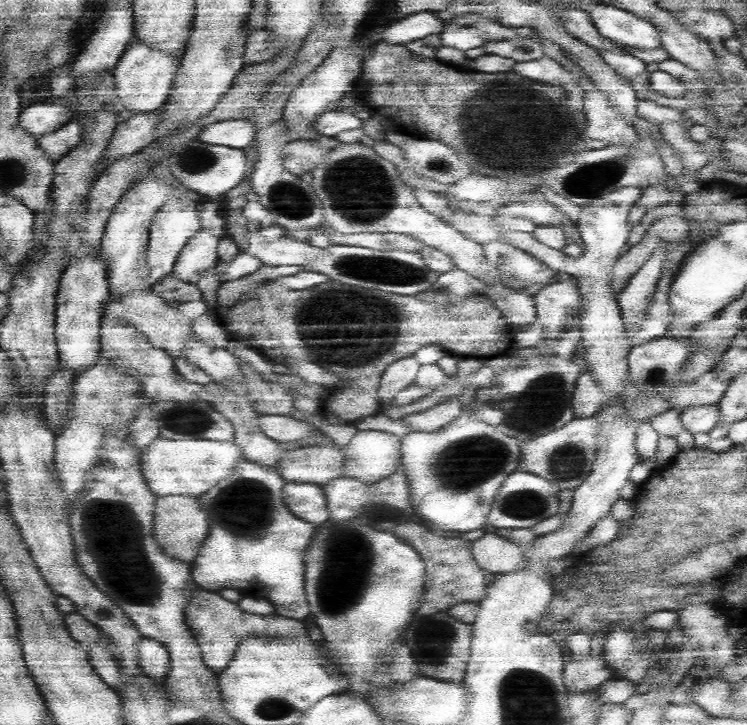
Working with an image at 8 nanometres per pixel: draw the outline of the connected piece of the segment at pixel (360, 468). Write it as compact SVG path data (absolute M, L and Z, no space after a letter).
M362 430L342 448L344 475L364 484L402 472L401 437L380 430Z

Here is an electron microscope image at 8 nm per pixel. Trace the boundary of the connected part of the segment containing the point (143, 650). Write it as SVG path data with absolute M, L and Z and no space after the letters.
M146 637L138 648L139 666L152 678L164 678L171 671L168 651L163 644Z

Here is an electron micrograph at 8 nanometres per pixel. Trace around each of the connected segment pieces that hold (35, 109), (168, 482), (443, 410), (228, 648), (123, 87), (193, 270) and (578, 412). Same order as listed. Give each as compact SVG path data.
M63 100L36 102L24 110L21 126L35 138L54 132L74 118L72 108Z
M158 435L141 452L141 467L146 484L157 496L202 495L229 473L240 454L242 451L234 441L218 442L199 437L170 440Z
M450 400L446 404L434 406L432 410L402 418L402 428L407 428L409 432L432 432L454 422L460 416L460 410L462 406L456 400Z
M198 592L188 606L188 624L192 627L193 635L196 636L198 647L203 656L205 666L210 670L218 670L218 673L224 670L232 660L232 655L236 652L238 642L243 636L260 635L297 635L304 626L300 620L292 618L280 618L280 616L260 616L260 614L251 614L242 611L234 602L224 600L218 594L210 592Z
M136 44L124 54L114 74L116 74L118 104L122 104L126 110L132 110L137 114L155 112L166 102L168 90L176 74L176 60L164 56L161 51L148 50L144 44Z
M204 233L192 238L177 256L173 273L189 283L198 283L202 274L220 263L217 248L219 240Z
M580 373L574 384L571 398L574 418L595 416L600 406L606 402L606 394L598 388L590 373Z

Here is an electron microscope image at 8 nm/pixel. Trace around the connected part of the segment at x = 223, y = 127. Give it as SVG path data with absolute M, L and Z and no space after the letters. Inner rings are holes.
M234 119L212 122L200 130L198 139L202 142L243 149L255 136L252 122Z

